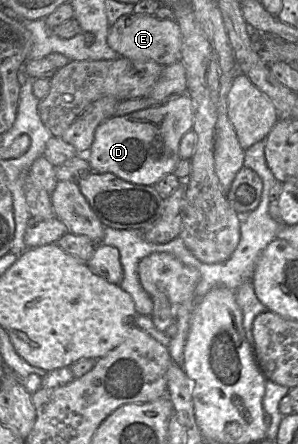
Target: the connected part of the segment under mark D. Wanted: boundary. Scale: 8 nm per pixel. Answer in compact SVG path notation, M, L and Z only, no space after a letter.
M184 94L160 105L104 120L95 129L92 145L84 156L91 172L113 173L133 184L153 186L174 171L180 159L180 141L193 124L193 103Z

